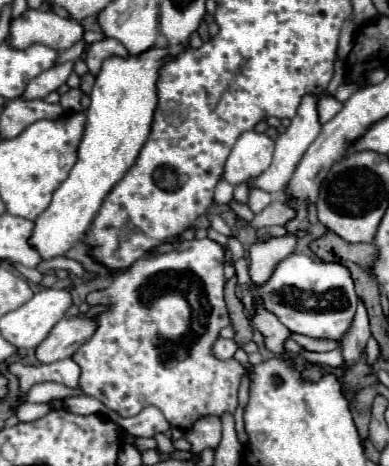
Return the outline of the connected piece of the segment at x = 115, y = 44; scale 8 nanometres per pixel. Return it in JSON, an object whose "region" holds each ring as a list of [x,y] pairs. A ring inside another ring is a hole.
{"region":[[[104,38],[100,42],[94,42],[88,48],[88,56],[86,56],[86,64],[90,68],[90,74],[96,76],[100,72],[102,60],[108,56],[128,56],[128,50],[124,48],[124,44],[120,40],[114,40],[114,38]]]}

